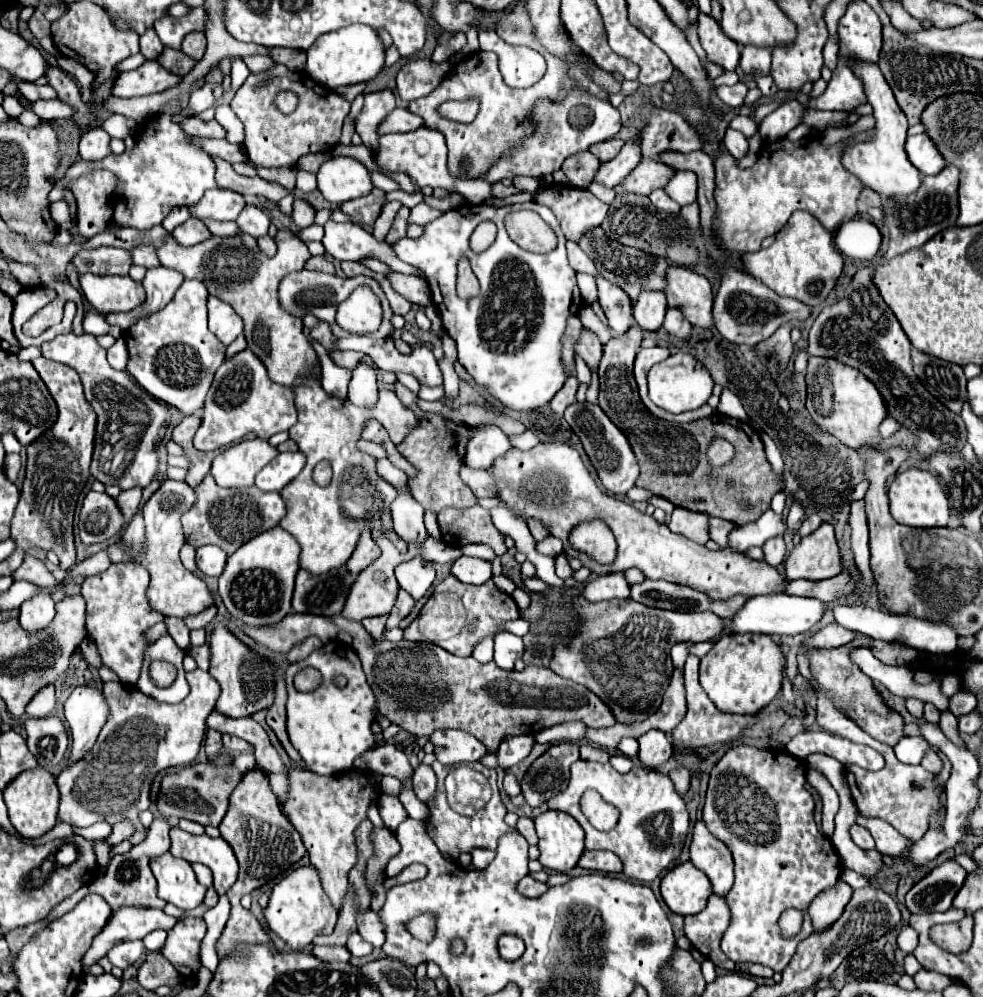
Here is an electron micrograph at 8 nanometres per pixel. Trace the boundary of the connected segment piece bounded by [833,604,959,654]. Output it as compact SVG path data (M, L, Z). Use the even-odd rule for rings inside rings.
M833 604L833 614L835 614L835 620L841 626L847 626L849 630L861 632L861 634L871 636L875 640L883 640L883 642L903 640L905 646L915 648L915 650L925 650L925 652L931 652L931 654L953 654L957 650L959 634L955 634L955 628L949 626L947 622L929 622L929 620L917 618L917 616L889 614L889 612L867 608L865 604L857 604L857 606Z

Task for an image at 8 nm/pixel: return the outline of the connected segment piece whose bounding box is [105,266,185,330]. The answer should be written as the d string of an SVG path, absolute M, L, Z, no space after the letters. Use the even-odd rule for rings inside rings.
M155 266L155 268L149 268L145 278L143 278L143 288L147 292L147 298L141 306L137 306L135 310L131 312L111 312L111 314L105 314L105 320L111 324L111 326L119 326L119 328L129 328L133 322L137 322L139 318L145 318L153 312L159 312L163 310L173 294L177 292L177 288L185 282L185 278L181 274L177 274L177 270L167 270L167 266Z

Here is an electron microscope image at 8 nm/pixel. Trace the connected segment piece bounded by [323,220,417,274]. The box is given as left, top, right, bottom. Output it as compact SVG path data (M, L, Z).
M329 220L325 224L323 246L329 256L337 260L363 260L363 258L377 258L403 274L417 274L417 268L405 264L403 260L395 258L395 252L389 252L389 246L373 240L373 236L363 236L363 228L353 226L351 222L337 224Z

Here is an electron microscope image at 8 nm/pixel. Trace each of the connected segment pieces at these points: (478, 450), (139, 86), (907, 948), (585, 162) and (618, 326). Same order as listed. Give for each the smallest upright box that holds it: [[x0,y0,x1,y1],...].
[[465,426,511,470],[113,60,183,98],[897,926,918,954],[561,152,599,189],[597,276,633,336]]

